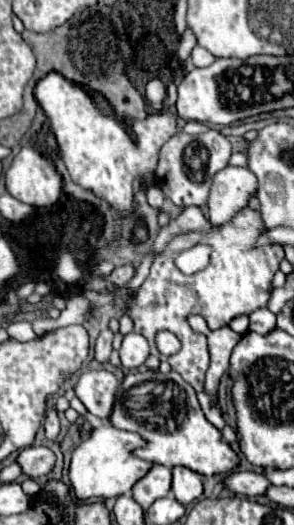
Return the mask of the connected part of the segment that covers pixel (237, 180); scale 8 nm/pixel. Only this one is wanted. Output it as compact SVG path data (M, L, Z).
M228 165L214 177L214 185L210 189L208 207L210 207L210 223L226 225L232 217L242 211L250 197L256 195L258 179L248 167L232 167Z

